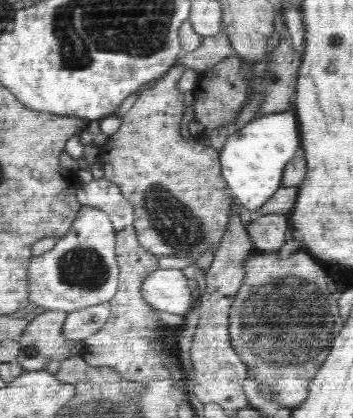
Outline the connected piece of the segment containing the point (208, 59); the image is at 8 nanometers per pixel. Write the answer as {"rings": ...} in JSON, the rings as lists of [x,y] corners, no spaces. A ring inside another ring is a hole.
{"rings":[[[223,30],[215,35],[207,36],[197,49],[183,52],[175,64],[184,65],[186,69],[194,69],[200,73],[226,57],[233,56],[237,55],[230,44],[229,36]]]}

